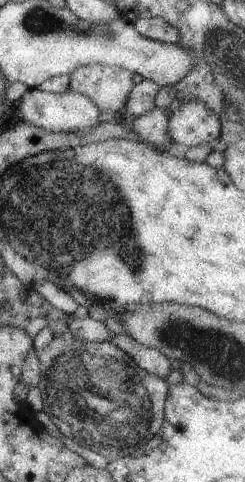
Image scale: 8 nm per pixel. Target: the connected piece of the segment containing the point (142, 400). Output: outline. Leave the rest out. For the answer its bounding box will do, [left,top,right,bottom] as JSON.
[26,333,169,461]

